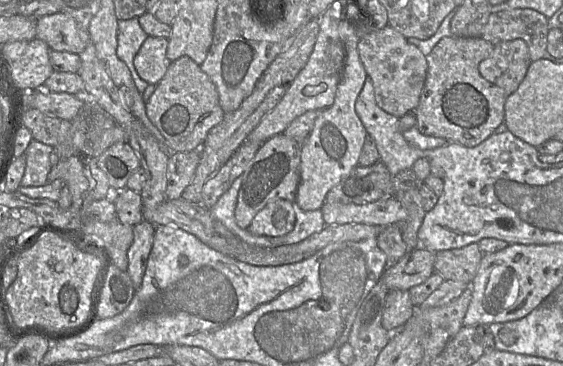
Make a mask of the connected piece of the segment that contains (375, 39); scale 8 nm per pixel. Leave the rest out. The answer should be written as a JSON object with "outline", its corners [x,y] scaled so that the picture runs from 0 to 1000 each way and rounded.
{"outline":[[[691,68],[645,96],[634,134],[652,208],[663,224],[671,290],[707,322],[737,303],[758,208],[757,153]]]}

